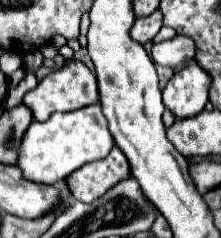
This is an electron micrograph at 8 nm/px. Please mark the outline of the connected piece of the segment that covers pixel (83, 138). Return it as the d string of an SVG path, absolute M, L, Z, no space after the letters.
M95 102L73 112L53 112L45 122L33 122L21 142L19 168L31 182L57 184L83 164L103 160L113 146L115 140L107 128L101 104Z

